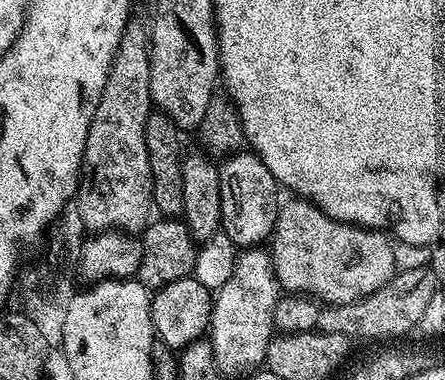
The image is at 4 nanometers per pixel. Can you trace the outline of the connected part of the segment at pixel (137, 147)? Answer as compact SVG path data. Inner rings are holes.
M134 19L126 26L118 43L85 140L74 205L78 207L81 223L90 229L88 231L121 231L138 235L150 224L154 192L144 127L151 112L148 29Z

